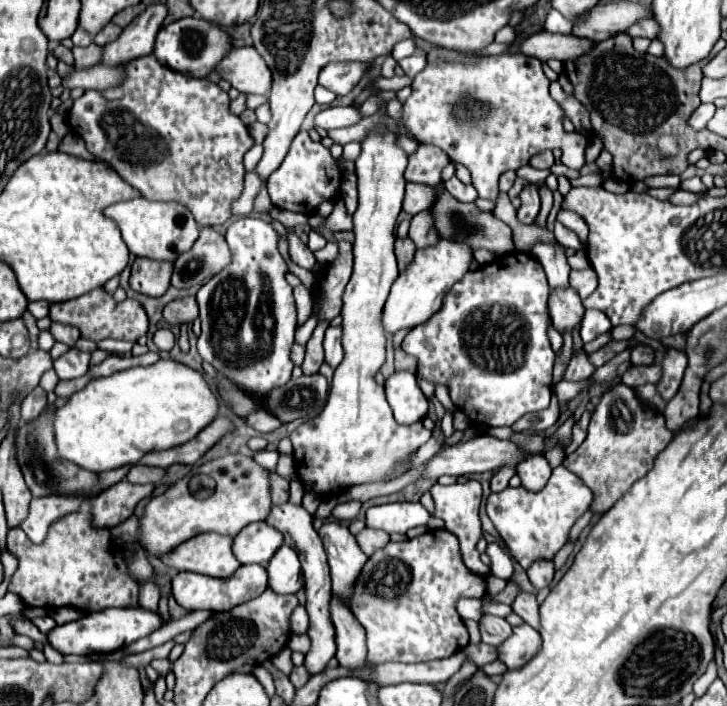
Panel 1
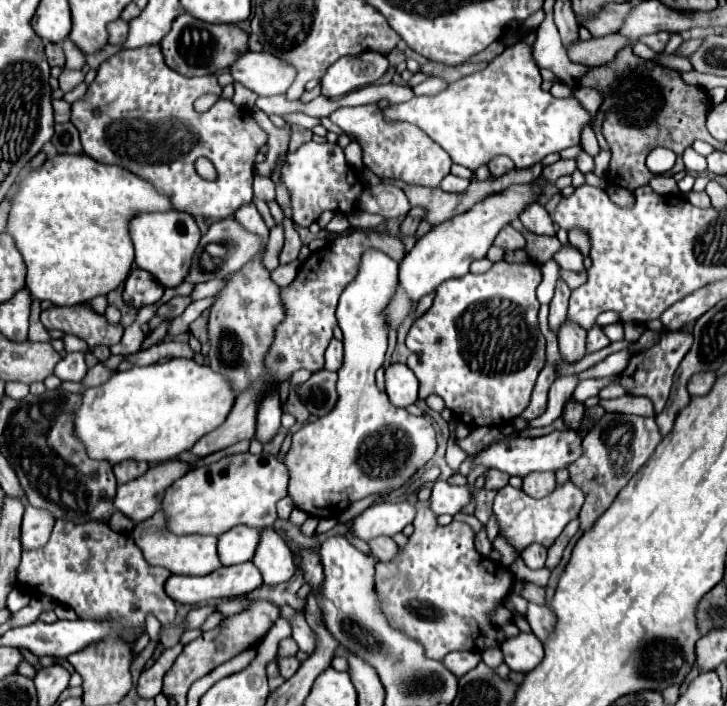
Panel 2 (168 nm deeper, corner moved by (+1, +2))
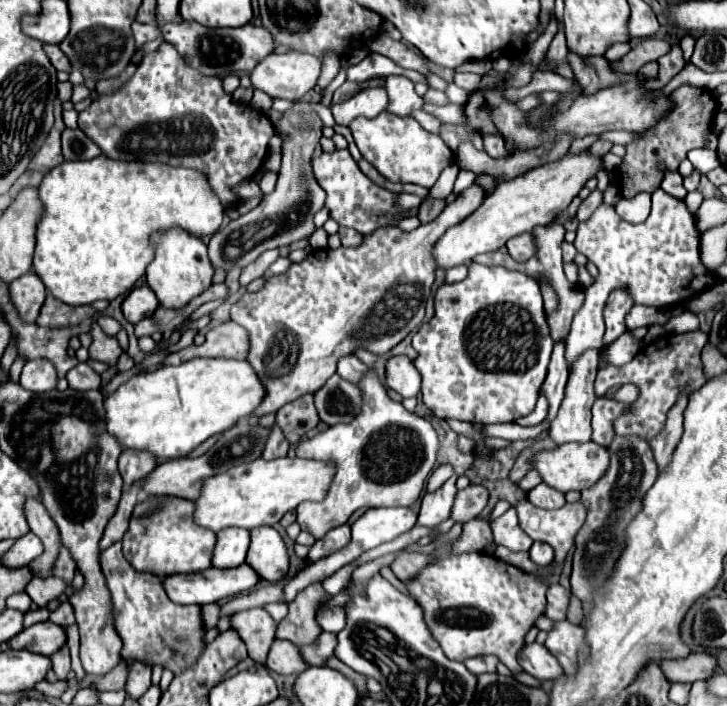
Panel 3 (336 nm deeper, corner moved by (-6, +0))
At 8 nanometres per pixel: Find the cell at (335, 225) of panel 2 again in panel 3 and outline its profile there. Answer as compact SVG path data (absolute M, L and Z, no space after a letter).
M347 227L339 229L339 237L341 237L341 243L345 247L355 247L355 245L359 245L363 241L361 233L357 233L355 229L347 229Z

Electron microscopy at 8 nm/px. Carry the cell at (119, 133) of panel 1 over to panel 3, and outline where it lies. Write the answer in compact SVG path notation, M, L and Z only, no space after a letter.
M163 43L159 51L145 55L137 73L121 91L101 95L89 109L79 113L79 129L103 149L103 155L111 159L161 161L203 171L223 207L239 203L233 187L243 179L253 177L263 167L267 143L275 135L275 127L263 113L259 115L257 109L235 103L233 97L223 91L219 77L201 77L201 73L195 73L195 69L191 69L169 43Z

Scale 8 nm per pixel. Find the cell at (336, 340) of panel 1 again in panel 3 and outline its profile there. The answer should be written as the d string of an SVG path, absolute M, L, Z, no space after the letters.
M349 355L349 357L343 357L337 365L337 373L339 377L343 377L345 381L351 381L353 385L359 385L359 381L363 379L363 373L367 373L367 367L355 357L355 355Z

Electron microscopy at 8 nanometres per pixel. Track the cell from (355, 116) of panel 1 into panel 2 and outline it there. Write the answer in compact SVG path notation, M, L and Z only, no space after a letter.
M360 105L360 107L342 107L328 117L346 133L354 133L364 151L364 165L384 179L402 179L410 185L440 187L440 181L450 173L448 153L434 143L424 131L408 123L386 123L382 109L378 105Z

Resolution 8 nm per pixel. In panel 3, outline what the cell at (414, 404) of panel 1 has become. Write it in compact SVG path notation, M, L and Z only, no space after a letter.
M395 355L387 361L385 371L387 387L397 391L401 397L415 397L421 389L421 377L413 361L407 355Z

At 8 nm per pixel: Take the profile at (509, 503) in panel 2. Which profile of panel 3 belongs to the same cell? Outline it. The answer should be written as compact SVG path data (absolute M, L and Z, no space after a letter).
M529 501L515 505L521 529L533 539L549 543L555 549L555 563L563 565L565 555L575 543L575 535L585 523L587 509L577 503L565 503L563 509L547 511L531 505Z

